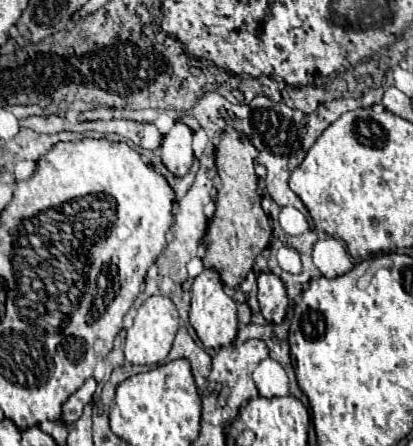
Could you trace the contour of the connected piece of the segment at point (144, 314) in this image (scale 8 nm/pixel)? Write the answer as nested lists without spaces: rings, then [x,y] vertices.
[[[149,296],[137,310],[137,316],[133,320],[133,326],[127,330],[127,340],[125,340],[125,358],[131,362],[131,364],[149,364],[149,366],[155,366],[155,364],[161,364],[165,362],[169,350],[171,350],[171,344],[173,344],[173,338],[175,338],[175,332],[181,324],[181,318],[177,314],[177,308],[173,304],[171,298],[167,296]]]

